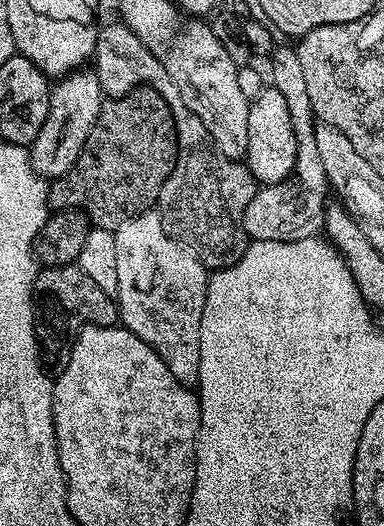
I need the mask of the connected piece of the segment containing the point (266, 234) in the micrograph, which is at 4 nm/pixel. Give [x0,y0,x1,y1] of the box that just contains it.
[244,45,330,241]

